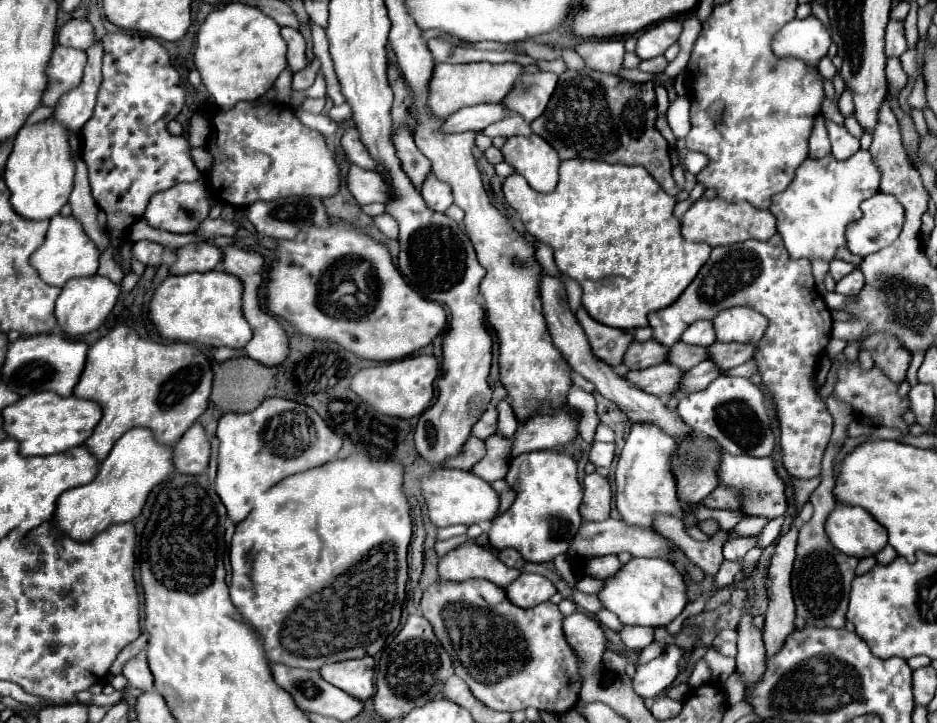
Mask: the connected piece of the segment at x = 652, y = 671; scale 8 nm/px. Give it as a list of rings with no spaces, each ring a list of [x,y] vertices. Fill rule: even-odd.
[[[670,646],[652,662],[638,666],[632,678],[634,692],[640,698],[654,698],[658,694],[664,694],[672,686],[674,678],[678,676],[680,658],[682,658],[682,650]]]

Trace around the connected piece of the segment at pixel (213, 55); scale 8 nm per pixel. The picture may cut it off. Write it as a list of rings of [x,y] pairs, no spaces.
[[[228,2],[212,10],[206,16],[204,24],[200,26],[196,34],[194,64],[214,102],[222,108],[222,111],[226,111],[240,100],[258,100],[272,88],[278,74],[286,68],[286,42],[280,38],[280,26],[270,16],[262,14],[254,6],[242,2]]]

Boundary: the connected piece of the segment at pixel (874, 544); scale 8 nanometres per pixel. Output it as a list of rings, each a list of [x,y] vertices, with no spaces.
[[[836,504],[826,520],[826,534],[838,550],[854,558],[876,556],[888,544],[888,532],[864,508]]]

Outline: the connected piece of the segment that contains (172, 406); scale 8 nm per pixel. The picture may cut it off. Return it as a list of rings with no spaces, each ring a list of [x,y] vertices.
[[[116,324],[116,328],[90,346],[84,372],[74,388],[74,396],[98,402],[104,414],[84,446],[102,462],[110,454],[114,442],[132,428],[148,428],[154,440],[164,446],[174,446],[184,430],[206,410],[212,376],[210,360],[198,346],[142,340],[126,324]]]

